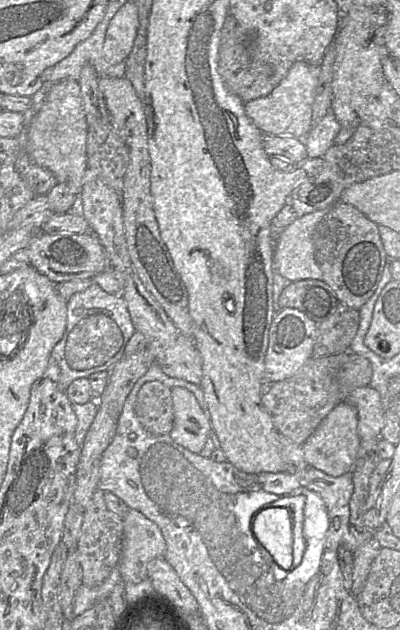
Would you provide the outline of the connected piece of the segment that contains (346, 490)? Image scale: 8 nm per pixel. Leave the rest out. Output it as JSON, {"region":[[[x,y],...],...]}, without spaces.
{"region":[[[307,466],[302,470],[304,477],[300,480],[301,490],[317,493],[324,501],[328,516],[329,529],[326,535],[325,547],[338,548],[342,531],[348,533],[350,520],[350,499],[354,491],[353,473],[348,472],[339,477]]]}

